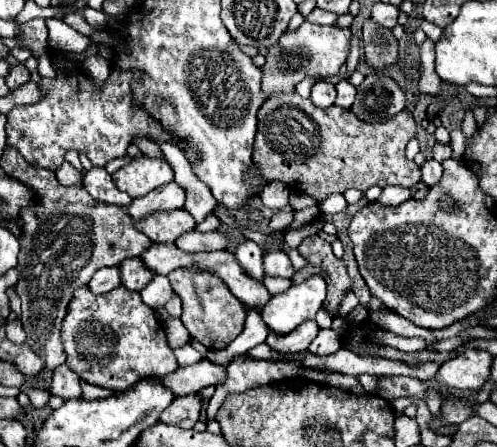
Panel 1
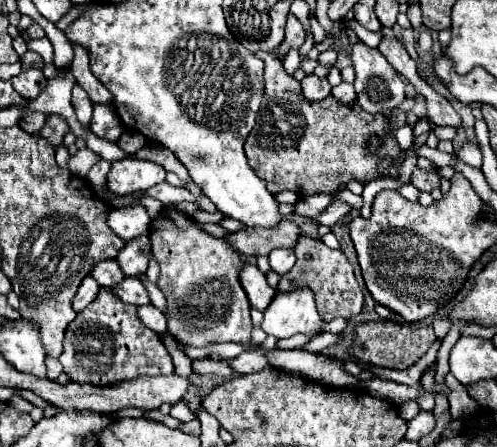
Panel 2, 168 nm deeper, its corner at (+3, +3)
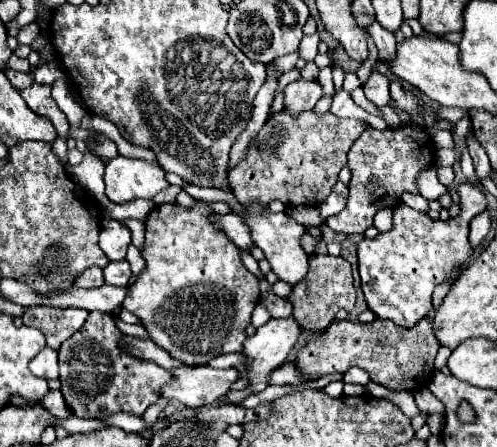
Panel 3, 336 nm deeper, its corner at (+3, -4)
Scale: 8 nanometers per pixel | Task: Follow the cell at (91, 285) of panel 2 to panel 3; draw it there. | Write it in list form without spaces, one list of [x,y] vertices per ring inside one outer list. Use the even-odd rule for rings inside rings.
[[[27,308],[23,324],[39,328],[47,338],[47,346],[57,350],[83,326],[87,316],[79,308]]]

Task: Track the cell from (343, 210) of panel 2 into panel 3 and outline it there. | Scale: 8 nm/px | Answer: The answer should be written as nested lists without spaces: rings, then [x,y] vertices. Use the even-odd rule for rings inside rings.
[[[415,124],[387,128],[387,130],[375,130],[365,128],[363,136],[355,140],[355,144],[349,150],[349,168],[351,168],[351,182],[349,182],[349,200],[347,206],[325,220],[325,224],[335,232],[345,234],[363,234],[369,226],[373,226],[373,216],[377,210],[383,208],[395,208],[401,204],[401,196],[405,192],[419,194],[417,188],[417,176],[421,170],[433,166],[435,162],[435,144],[431,148],[431,136],[427,130]]]

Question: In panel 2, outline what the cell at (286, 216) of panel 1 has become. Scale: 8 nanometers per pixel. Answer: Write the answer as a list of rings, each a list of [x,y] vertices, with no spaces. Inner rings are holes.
[[[315,195],[315,197],[305,197],[305,199],[299,199],[295,203],[295,215],[301,215],[301,217],[317,217],[327,205],[331,203],[331,195]]]

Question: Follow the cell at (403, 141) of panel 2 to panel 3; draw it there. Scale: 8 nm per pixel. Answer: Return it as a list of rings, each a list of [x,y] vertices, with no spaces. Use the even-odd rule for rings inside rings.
[[[345,90],[335,92],[329,112],[335,114],[335,116],[339,116],[339,118],[355,118],[355,120],[363,120],[363,122],[367,122],[367,124],[371,124],[371,126],[377,126],[377,128],[387,128],[387,124],[385,124],[383,118],[379,118],[379,116],[375,116],[375,114],[369,114],[369,112],[365,112],[363,108],[359,108],[359,106],[351,100],[349,92],[345,92]]]

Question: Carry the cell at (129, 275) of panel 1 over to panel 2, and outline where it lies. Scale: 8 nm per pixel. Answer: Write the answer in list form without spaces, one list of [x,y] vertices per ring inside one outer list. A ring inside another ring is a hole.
[[[115,259],[99,261],[99,265],[95,265],[91,275],[99,281],[101,287],[117,287],[125,279],[125,275],[123,275],[123,271]]]

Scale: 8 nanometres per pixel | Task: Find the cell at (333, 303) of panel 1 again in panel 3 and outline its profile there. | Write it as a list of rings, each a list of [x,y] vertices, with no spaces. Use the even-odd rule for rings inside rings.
[[[313,254],[311,256],[311,268],[307,272],[307,276],[293,286],[293,294],[289,296],[289,300],[293,302],[293,316],[297,320],[297,324],[305,330],[313,330],[313,332],[321,332],[323,328],[327,328],[327,324],[333,322],[335,314],[345,308],[345,310],[353,310],[355,306],[355,288],[353,288],[353,276],[351,276],[351,264],[345,258],[335,258],[335,256],[319,256]]]

